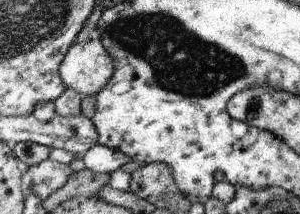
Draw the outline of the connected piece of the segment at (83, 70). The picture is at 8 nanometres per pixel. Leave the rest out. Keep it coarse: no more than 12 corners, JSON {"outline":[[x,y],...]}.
{"outline":[[100,37],[72,45],[58,71],[82,99],[114,75]]}

